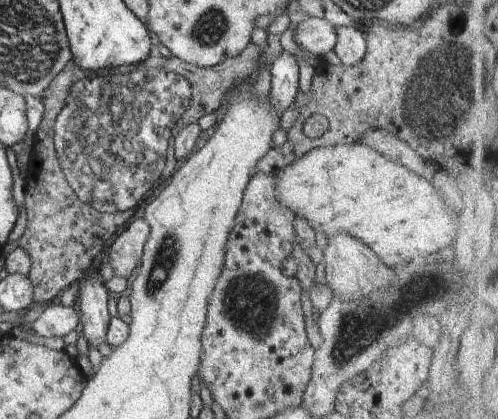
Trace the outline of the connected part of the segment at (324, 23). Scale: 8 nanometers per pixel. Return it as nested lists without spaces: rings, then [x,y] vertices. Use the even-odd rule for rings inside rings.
[[[311,17],[297,25],[293,39],[309,54],[315,54],[322,59],[326,52],[333,50],[337,42],[337,33],[335,27],[325,18]]]

